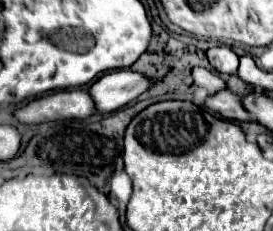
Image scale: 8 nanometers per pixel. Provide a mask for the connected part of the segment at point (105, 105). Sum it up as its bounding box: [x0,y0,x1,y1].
[89,70,153,112]

